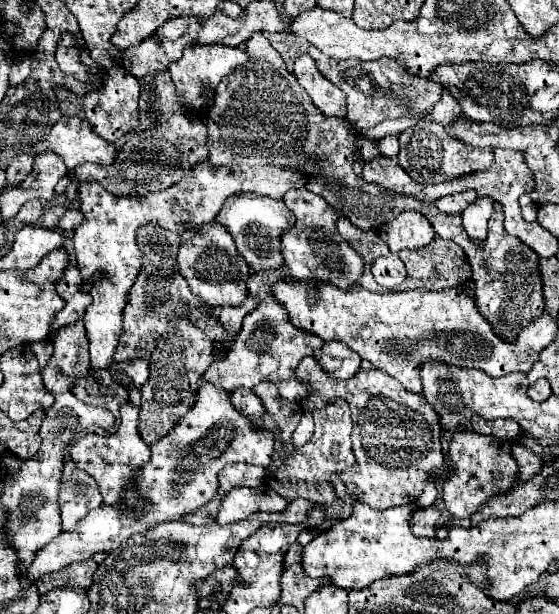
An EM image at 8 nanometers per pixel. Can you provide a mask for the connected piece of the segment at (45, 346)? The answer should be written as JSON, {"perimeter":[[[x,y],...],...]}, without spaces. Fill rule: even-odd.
{"perimeter":[[[37,341],[37,343],[31,343],[31,347],[35,349],[35,355],[37,355],[37,361],[39,361],[39,367],[43,369],[47,359],[53,355],[53,345],[49,341]]]}

